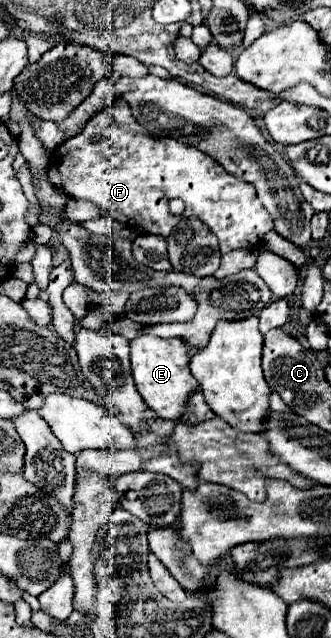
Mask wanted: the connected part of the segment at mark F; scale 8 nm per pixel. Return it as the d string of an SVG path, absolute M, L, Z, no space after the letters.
M122 99L102 107L78 135L52 151L48 181L74 199L92 201L112 219L130 219L146 233L162 237L168 237L174 229L168 201L180 197L186 209L178 221L188 217L204 221L218 237L222 255L234 249L258 249L264 235L272 229L272 217L258 201L250 183L232 177L220 163L192 145L146 135Z

